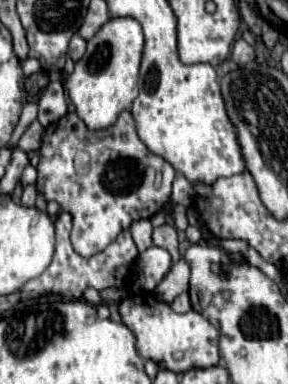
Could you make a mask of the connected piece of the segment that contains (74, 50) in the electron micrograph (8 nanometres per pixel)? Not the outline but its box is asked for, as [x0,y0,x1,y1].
[69,35,85,61]

